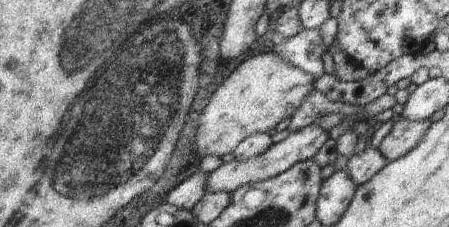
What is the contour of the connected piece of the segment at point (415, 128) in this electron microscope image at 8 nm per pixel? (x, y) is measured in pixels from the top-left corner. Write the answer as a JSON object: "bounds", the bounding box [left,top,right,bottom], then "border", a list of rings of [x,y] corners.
{"bounds":[378,117,432,162],"border":[[[401,117],[381,141],[378,147],[380,153],[383,153],[390,162],[404,157],[406,153],[410,153],[414,147],[420,145],[420,139],[424,139],[424,135],[428,133],[432,124],[428,119],[412,121],[412,119]]]}

